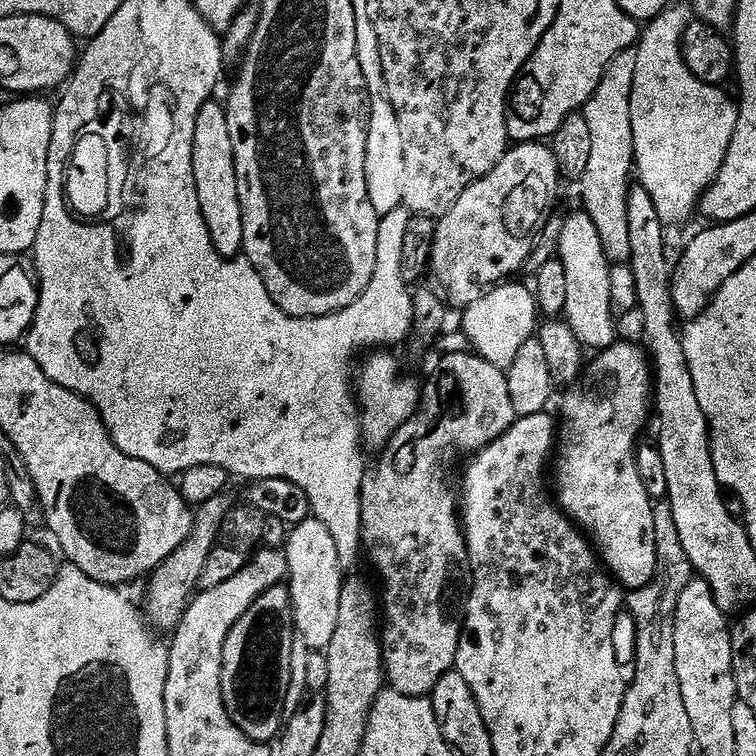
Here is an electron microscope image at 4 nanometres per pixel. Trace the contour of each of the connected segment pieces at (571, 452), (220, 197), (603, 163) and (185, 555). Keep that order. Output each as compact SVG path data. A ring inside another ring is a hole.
M617 342L611 344L609 348L603 349L603 351L597 355L600 357L598 357L593 364L591 361L591 363L583 369L579 381L573 383L571 387L565 391L569 392L564 396L564 421L561 419L558 424L558 455L554 460L554 468L556 464L556 488L554 484L555 499L558 501L564 515L567 516L573 524L579 526L587 533L591 543L598 549L598 555L605 569L611 573L616 583L624 590L645 588L656 573L656 539L654 538L654 514L652 513L654 502L646 494L646 486L642 486L640 466L638 463L638 445L642 440L640 435L643 434L644 427L648 424L648 416L650 420L650 409L654 404L654 368L650 363L649 353L645 351L639 343L637 344L638 345Z
M219 99L208 100L198 110L198 122L194 122L194 186L198 190L198 206L202 210L202 218L212 235L218 254L225 258L236 258L241 255L244 247L242 234L242 202L238 202L238 174L234 166L234 146L230 143L230 122L228 110Z
M635 47L622 50L614 62L606 70L598 90L589 98L587 104L582 109L583 116L591 135L591 155L590 162L583 177L578 181L580 196L584 199L582 210L590 216L598 236L601 238L601 250L605 261L613 265L626 264L632 259L630 254L630 225L626 219L626 204L628 202L628 191L634 186L634 165L636 155L634 154L634 126L630 122L630 98L632 97L632 87L634 86L634 70L638 66L638 54Z
M225 494L218 498L210 498L210 502L199 505L194 512L190 538L186 538L186 542L182 542L182 546L178 546L178 550L174 550L174 554L170 554L170 558L166 558L166 562L159 564L155 572L151 573L147 581L149 584L146 616L157 629L175 630L184 616L184 611L192 603L194 593L200 588L200 579L206 570L206 562L218 546L220 527L228 511L234 506L234 500L231 500L230 496Z

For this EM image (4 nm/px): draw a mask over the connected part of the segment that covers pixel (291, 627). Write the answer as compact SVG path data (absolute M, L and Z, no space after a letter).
M277 586L266 590L238 618L234 630L226 638L226 646L222 654L222 698L230 718L251 740L272 742L279 737L285 723L284 703L286 694L290 690L290 658L294 654L294 646L298 642L296 619L292 613L292 595L287 587Z

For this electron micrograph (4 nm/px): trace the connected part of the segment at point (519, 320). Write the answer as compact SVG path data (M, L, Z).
M501 282L485 291L473 304L463 309L463 335L471 344L471 351L495 368L507 370L522 344L534 336L538 328L538 309L535 295L520 284Z

